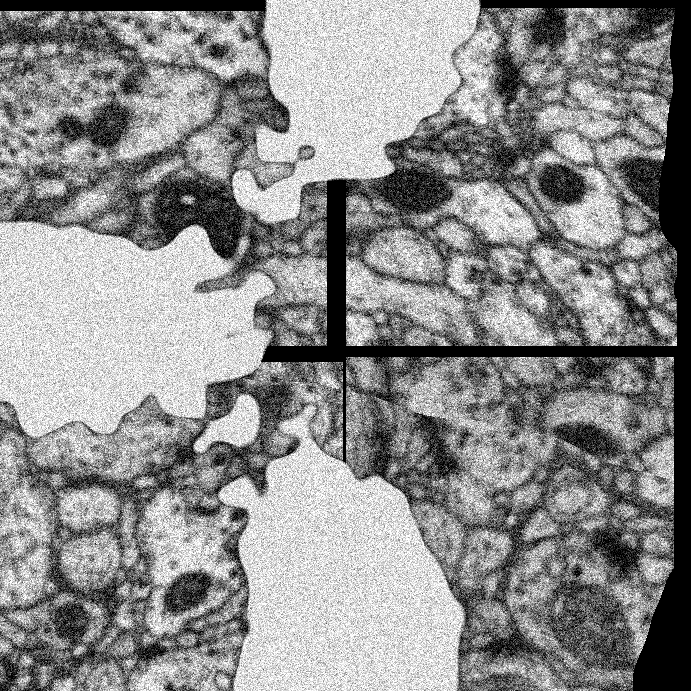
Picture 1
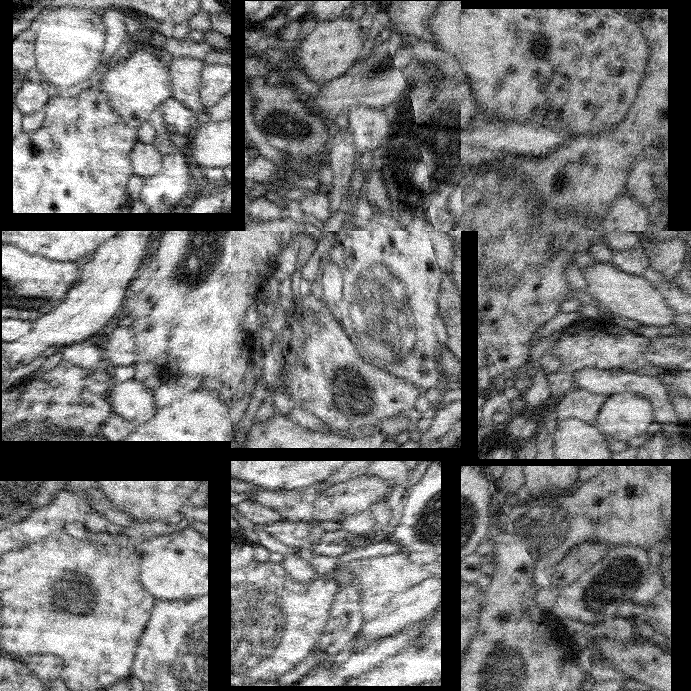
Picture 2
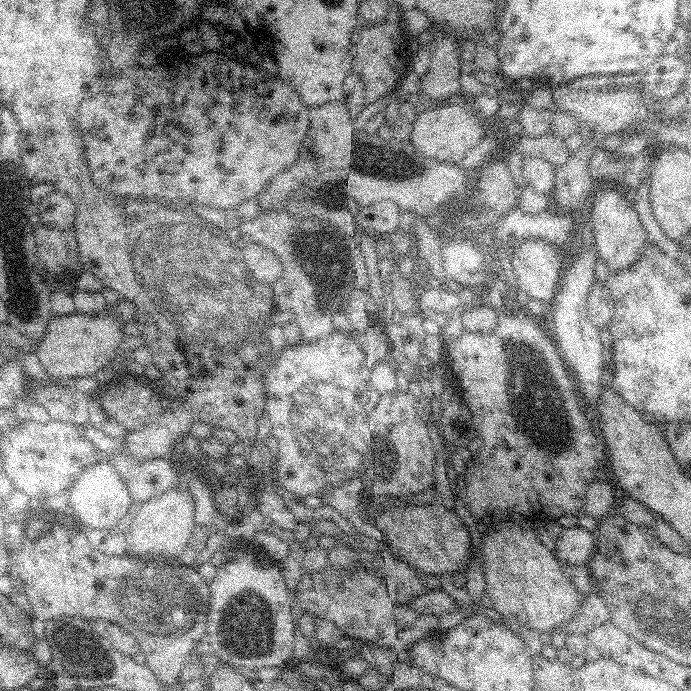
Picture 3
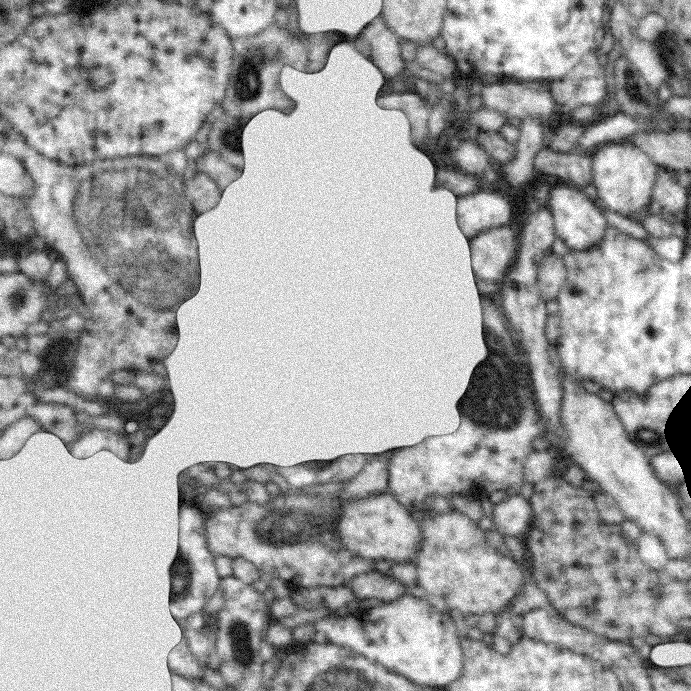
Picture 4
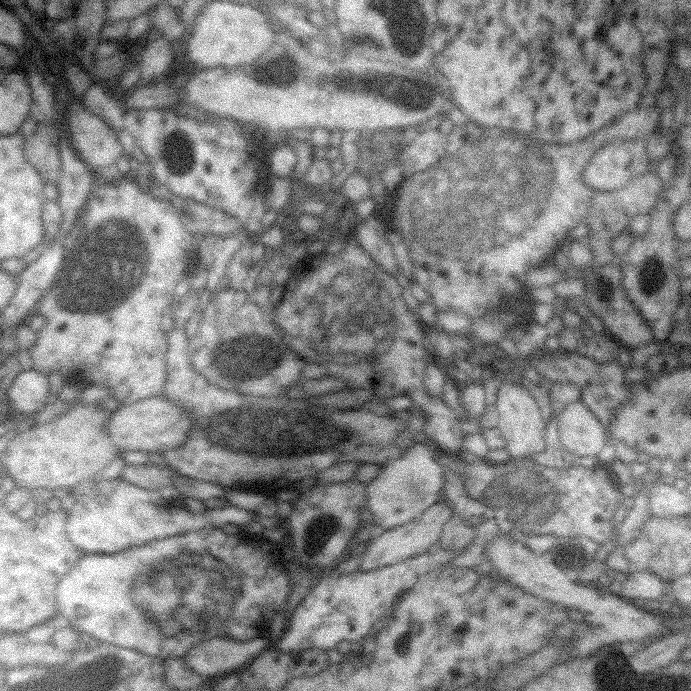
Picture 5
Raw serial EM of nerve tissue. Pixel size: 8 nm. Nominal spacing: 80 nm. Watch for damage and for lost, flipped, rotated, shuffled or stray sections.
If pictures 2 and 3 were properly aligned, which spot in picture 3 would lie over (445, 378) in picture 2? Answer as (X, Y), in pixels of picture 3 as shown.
(273, 477)

